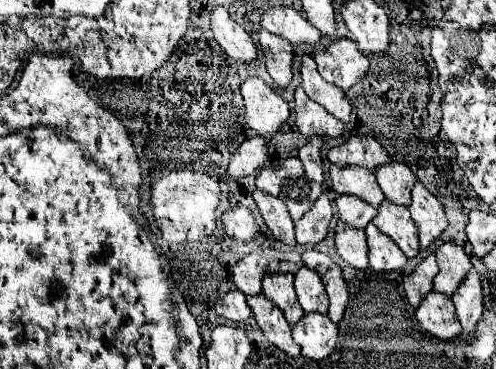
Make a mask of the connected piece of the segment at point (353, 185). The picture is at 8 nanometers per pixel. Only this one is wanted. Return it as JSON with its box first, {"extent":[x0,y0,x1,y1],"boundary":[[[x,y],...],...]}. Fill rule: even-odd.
{"extent":[329,165,385,207],"boundary":[[[331,165],[329,169],[331,177],[331,189],[335,193],[349,193],[365,199],[373,207],[379,207],[379,203],[385,199],[381,193],[375,175],[371,169],[361,167],[361,165],[351,165],[351,167],[339,167]]]}

